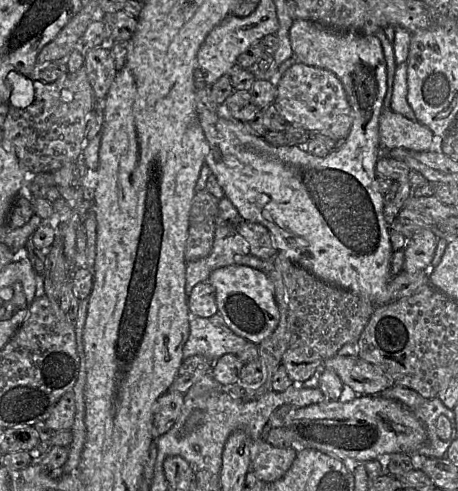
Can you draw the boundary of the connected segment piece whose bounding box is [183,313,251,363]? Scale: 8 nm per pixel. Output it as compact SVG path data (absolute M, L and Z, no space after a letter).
M217 313L209 318L192 316L189 336L183 347L183 360L201 355L213 363L225 354L237 354L248 342L230 330Z

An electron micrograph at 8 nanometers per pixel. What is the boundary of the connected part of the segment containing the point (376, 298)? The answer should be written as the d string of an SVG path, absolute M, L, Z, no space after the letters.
M303 19L293 21L290 42L300 63L329 70L341 81L352 116L349 134L342 145L320 158L307 152L305 147L271 146L249 131L246 124L220 116L200 121L209 146L205 164L241 217L262 224L270 231L279 252L324 282L363 296L376 307L387 304L391 301L387 284L393 278L391 260L394 250L390 242L390 228L383 215L384 194L379 191L376 180L376 163L381 157L379 117L387 91L383 48L375 35L340 32Z

